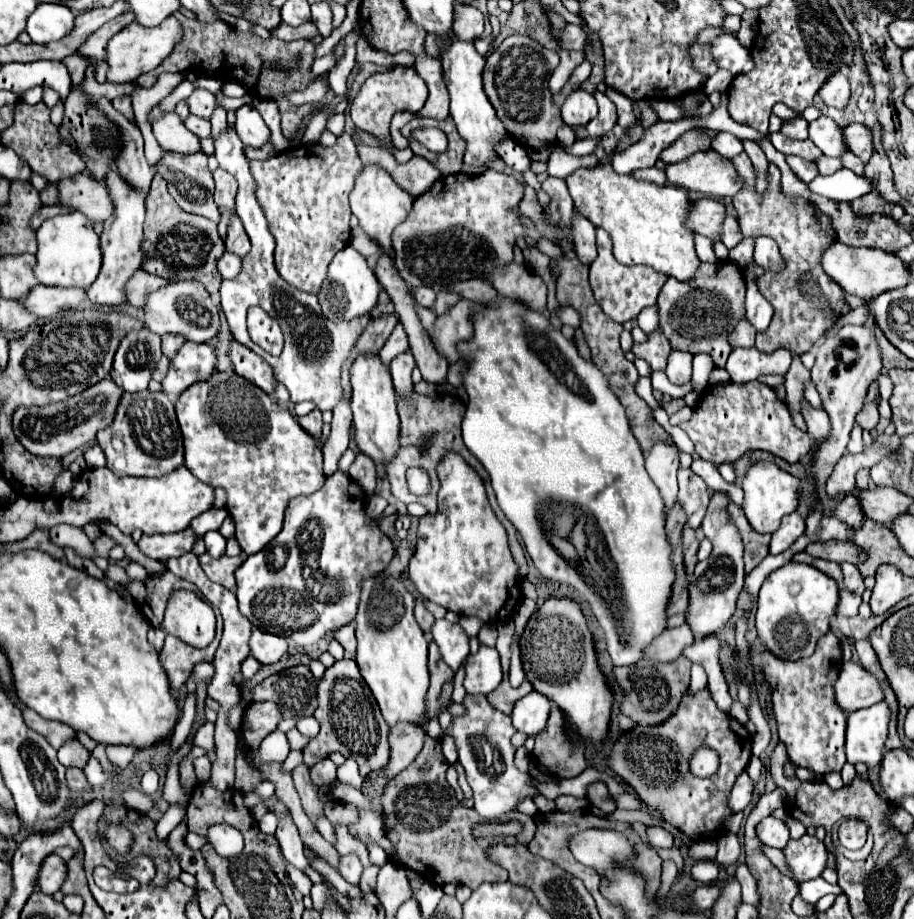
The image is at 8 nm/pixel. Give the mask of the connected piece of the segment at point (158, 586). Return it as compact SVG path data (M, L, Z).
M169 570L163 572L161 576L147 576L145 580L131 580L127 582L125 588L137 602L137 608L145 614L145 618L153 626L161 624L167 600L175 590L199 592L191 582L181 580L175 574L169 574Z

